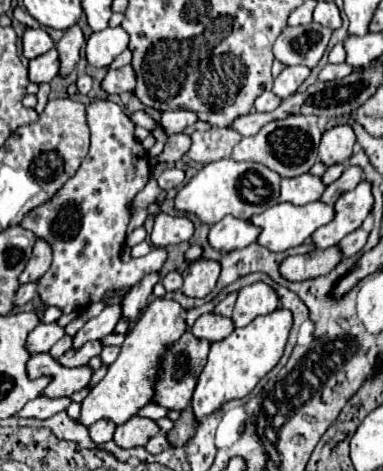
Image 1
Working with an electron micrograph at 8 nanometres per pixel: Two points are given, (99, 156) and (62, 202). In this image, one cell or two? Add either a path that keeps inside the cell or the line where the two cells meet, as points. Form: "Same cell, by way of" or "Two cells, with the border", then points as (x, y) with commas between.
Same cell, by way of (76, 196)

